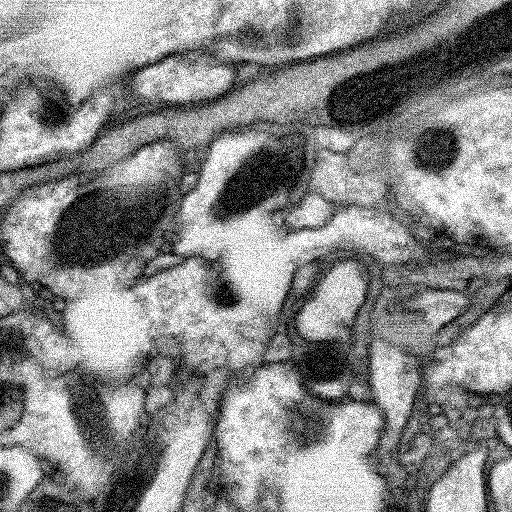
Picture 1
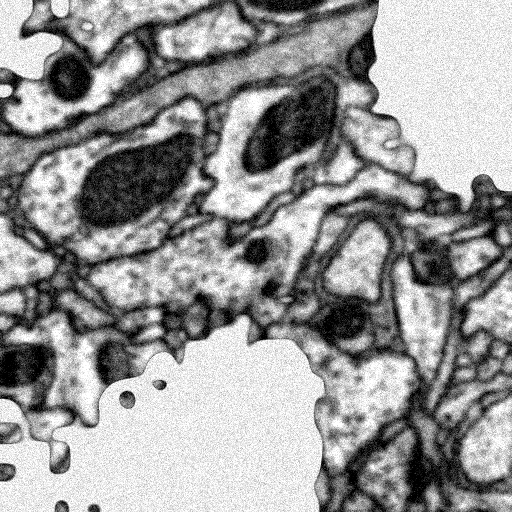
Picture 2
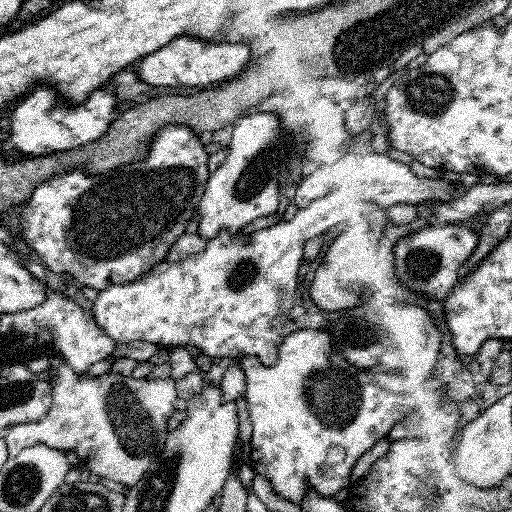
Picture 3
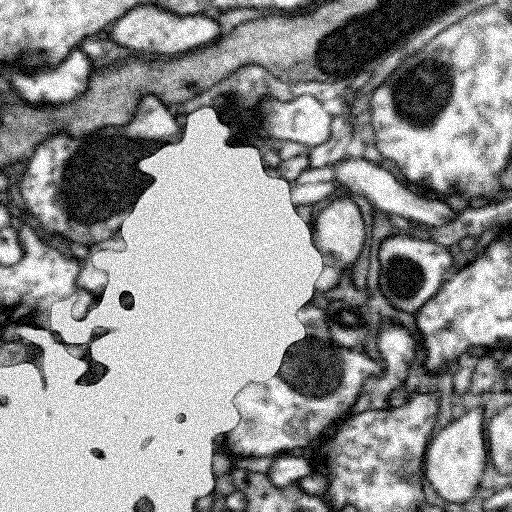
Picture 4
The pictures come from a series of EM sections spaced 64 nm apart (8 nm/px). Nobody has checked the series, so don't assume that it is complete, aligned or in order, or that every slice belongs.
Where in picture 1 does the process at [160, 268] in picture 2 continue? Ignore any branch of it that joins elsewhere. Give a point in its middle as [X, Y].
[215, 320]

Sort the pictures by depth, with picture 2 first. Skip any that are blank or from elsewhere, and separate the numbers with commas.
2, 1, 3, 4

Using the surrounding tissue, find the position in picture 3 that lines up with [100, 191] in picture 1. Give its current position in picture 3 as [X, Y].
[123, 173]

